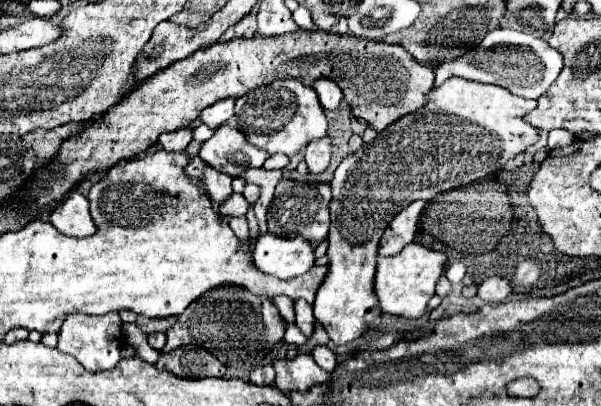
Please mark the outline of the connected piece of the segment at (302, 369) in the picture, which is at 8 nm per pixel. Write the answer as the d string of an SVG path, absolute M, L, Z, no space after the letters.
M298 354L296 358L276 358L272 362L276 370L276 386L284 390L308 390L314 384L330 380L330 374L322 370L310 354Z

